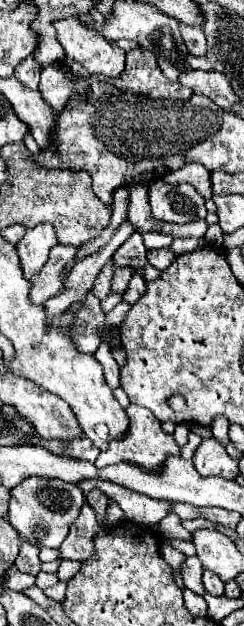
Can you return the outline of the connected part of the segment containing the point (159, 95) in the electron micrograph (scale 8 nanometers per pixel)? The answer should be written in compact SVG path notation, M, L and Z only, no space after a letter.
M135 47L131 51L127 51L125 71L115 79L103 77L103 81L109 81L119 91L153 97L153 99L187 101L193 95L193 91L183 87L181 83L169 81L161 73L155 55L143 47Z

